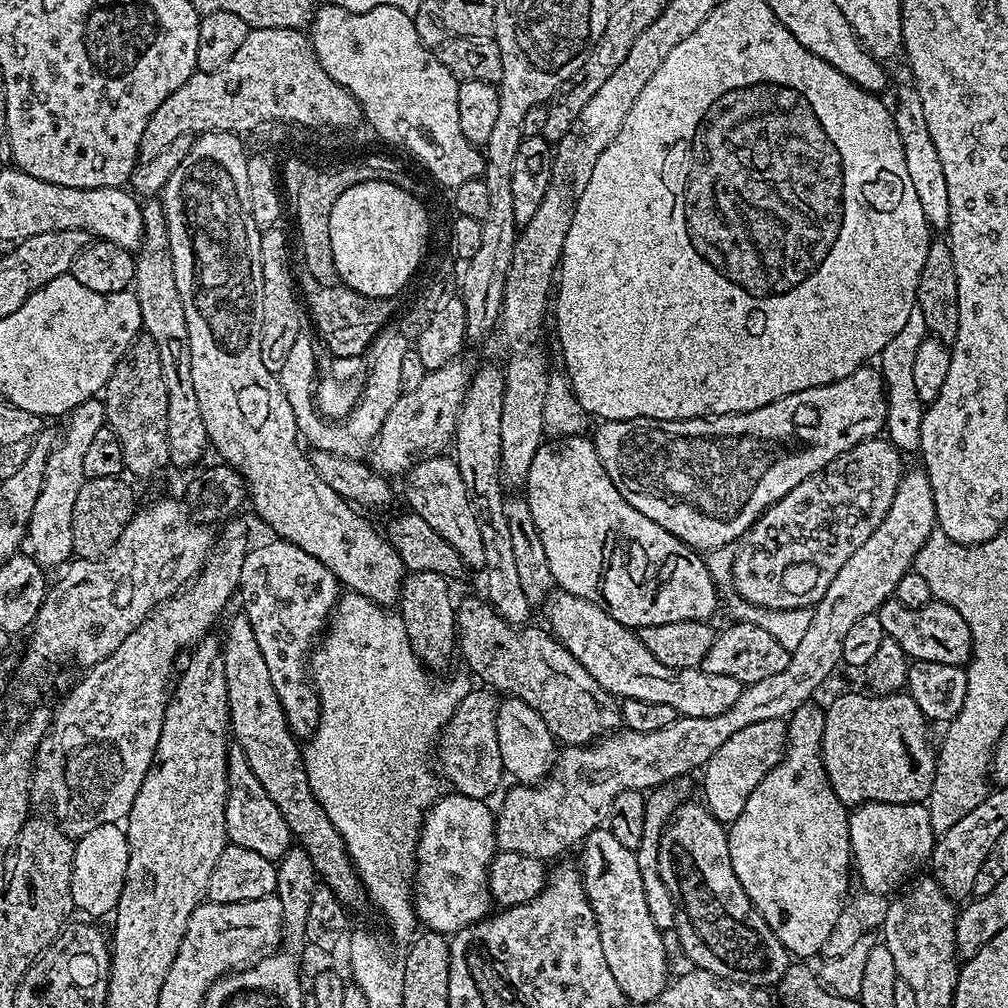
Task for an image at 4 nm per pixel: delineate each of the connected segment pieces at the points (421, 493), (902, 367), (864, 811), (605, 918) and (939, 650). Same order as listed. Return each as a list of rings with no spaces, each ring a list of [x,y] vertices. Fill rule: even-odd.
[[[433,454],[417,459],[408,469],[406,479],[408,485],[404,488],[404,496],[408,499],[407,507],[430,522],[433,530],[458,552],[469,569],[483,569],[486,550],[482,550],[482,530],[478,530],[478,518],[468,500],[455,459],[448,454]]]
[[[914,306],[906,323],[886,344],[878,357],[880,373],[884,378],[885,396],[887,398],[887,418],[885,420],[885,437],[888,442],[895,445],[896,449],[906,453],[917,451],[921,440],[921,418],[924,405],[917,398],[914,385],[914,355],[917,354],[918,346],[926,339],[928,334],[925,326],[925,318],[922,310]]]
[[[870,802],[855,805],[848,813],[850,860],[865,892],[883,896],[895,893],[915,868],[923,869],[929,863],[933,843],[930,814],[924,804]]]
[[[598,826],[579,842],[578,850],[580,850],[580,860],[578,859],[580,880],[584,884],[584,896],[588,899],[593,918],[596,920],[602,958],[606,960],[610,974],[614,974],[614,982],[618,982],[624,997],[632,1002],[653,1000],[669,983],[668,956],[664,953],[664,940],[660,937],[663,936],[661,929],[652,921],[644,901],[644,888],[641,886],[640,871],[633,849],[622,846],[622,842],[614,838],[614,834],[607,826]]]
[[[894,598],[887,600],[874,614],[882,622],[885,637],[898,642],[905,654],[912,660],[926,662],[946,662],[967,665],[972,659],[972,639],[970,626],[954,606],[933,602],[921,608],[902,606]]]

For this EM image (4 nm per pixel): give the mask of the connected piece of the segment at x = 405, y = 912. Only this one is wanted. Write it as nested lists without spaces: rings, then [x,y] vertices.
[[[345,591],[336,601],[335,608],[332,609],[331,617],[326,625],[326,631],[319,641],[318,647],[310,656],[310,683],[316,689],[316,697],[320,700],[320,721],[316,726],[316,731],[312,733],[303,749],[304,769],[308,775],[308,781],[312,787],[312,793],[318,798],[322,810],[326,812],[326,818],[334,824],[334,830],[344,843],[344,849],[348,851],[348,857],[352,860],[356,874],[360,877],[363,891],[380,907],[380,912],[396,928],[417,927],[418,921],[416,911],[411,906],[410,881],[414,876],[414,857],[416,855],[416,840],[420,836],[420,826],[424,820],[424,814],[440,799],[442,795],[442,780],[439,775],[428,765],[428,756],[433,755],[434,745],[437,743],[440,730],[445,721],[452,716],[462,702],[462,698],[470,691],[470,684],[467,684],[462,677],[456,676],[453,680],[444,680],[441,684],[435,684],[431,680],[429,671],[420,663],[418,657],[412,652],[406,630],[402,626],[399,615],[384,616],[385,609],[379,604],[375,604],[370,598],[366,598],[357,592]]]

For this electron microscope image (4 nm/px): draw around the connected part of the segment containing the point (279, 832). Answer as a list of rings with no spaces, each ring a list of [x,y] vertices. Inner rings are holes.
[[[235,746],[227,750],[228,758],[228,793],[224,802],[224,835],[231,843],[246,846],[246,850],[254,850],[254,854],[262,854],[262,858],[279,862],[287,855],[293,845],[292,832],[286,826],[278,806],[270,802],[270,794],[262,790],[262,782],[254,778],[254,770],[246,762],[242,750]]]

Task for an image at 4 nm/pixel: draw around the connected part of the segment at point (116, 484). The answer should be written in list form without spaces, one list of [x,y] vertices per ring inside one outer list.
[[[118,476],[90,478],[85,480],[82,490],[78,490],[72,519],[72,551],[79,559],[99,560],[101,556],[107,556],[109,550],[118,542],[124,527],[136,515],[136,496],[126,481],[127,479]]]

